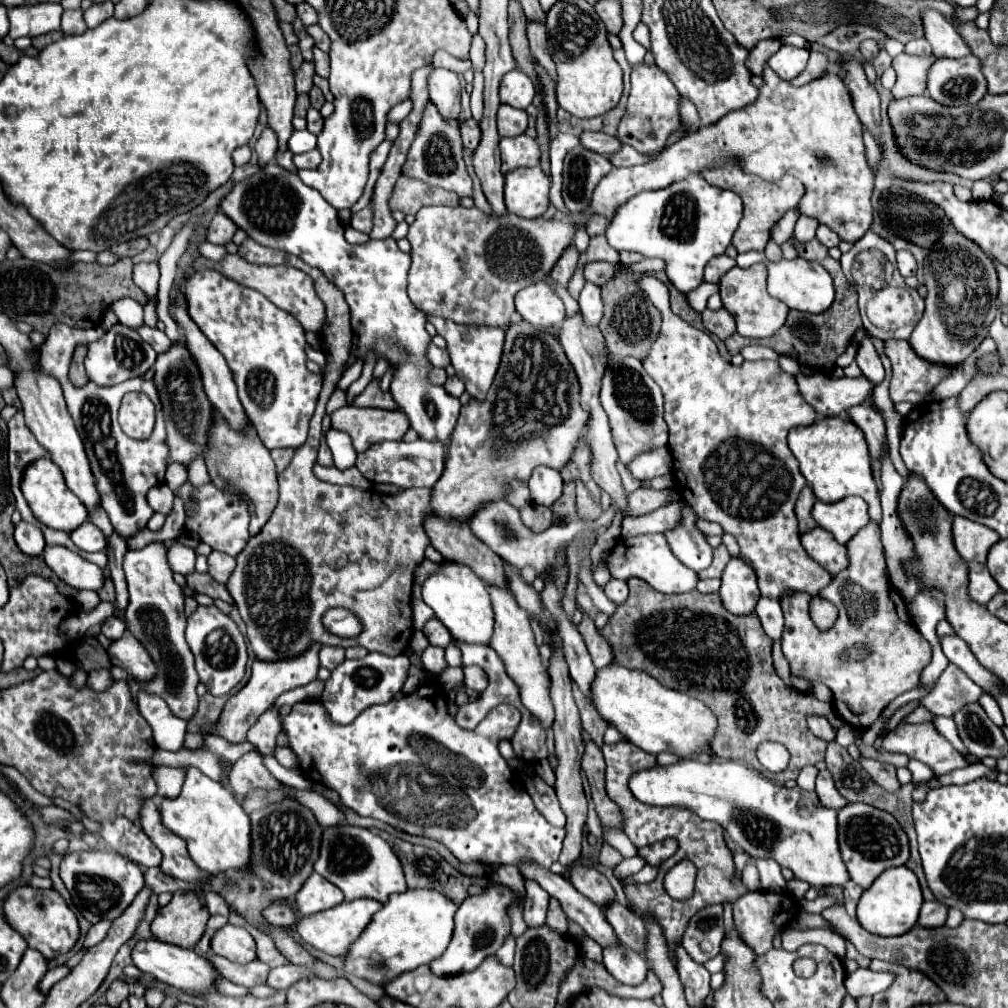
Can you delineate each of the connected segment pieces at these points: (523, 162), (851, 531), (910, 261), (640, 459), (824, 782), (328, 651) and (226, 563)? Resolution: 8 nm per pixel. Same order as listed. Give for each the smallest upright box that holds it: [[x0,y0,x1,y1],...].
[[500,135,540,173],[812,497,870,545],[898,251,918,277],[626,447,672,479],[816,769,848,809],[318,647,344,669],[208,551,236,583]]

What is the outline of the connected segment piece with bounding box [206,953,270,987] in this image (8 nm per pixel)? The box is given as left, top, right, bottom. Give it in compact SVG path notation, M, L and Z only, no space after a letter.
M206 955L212 963L212 967L228 981L236 983L236 985L244 985L244 987L256 987L260 983L266 983L266 977L268 977L268 971L270 967L262 961L252 961L248 965L238 965L238 963L232 963L228 959L222 959L218 955Z

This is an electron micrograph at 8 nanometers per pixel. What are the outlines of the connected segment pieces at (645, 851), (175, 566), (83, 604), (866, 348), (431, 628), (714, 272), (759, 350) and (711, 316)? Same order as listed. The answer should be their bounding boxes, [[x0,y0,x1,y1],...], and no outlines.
[[638,839,678,867],[168,543,194,575],[76,591,100,611],[856,337,884,383],[422,617,452,647],[704,255,736,283],[740,345,778,361],[702,309,734,341]]

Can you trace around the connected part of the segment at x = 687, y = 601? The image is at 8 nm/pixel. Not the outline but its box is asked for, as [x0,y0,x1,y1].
[598,579,844,783]

